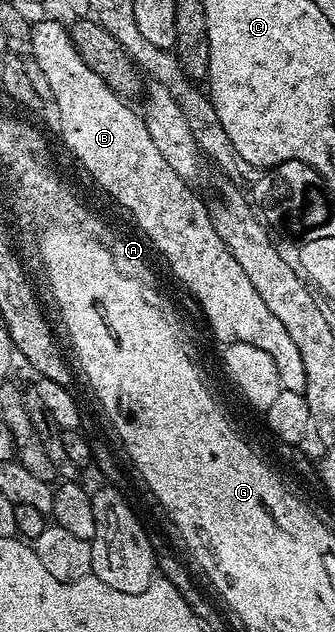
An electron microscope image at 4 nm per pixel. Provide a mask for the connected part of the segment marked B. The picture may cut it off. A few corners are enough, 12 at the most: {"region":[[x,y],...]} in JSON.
{"region":[[33,24],[66,143],[226,339],[291,343],[146,123]]}

